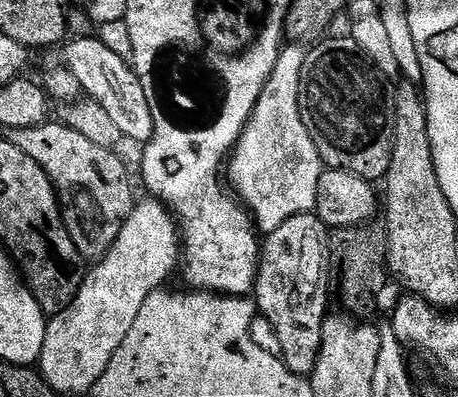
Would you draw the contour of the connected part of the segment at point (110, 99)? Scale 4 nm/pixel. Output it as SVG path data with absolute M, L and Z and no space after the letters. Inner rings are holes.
M78 39L72 43L65 48L65 70L74 74L89 98L95 99L100 106L108 109L116 129L120 129L123 137L127 140L135 139L139 145L149 143L154 135L154 114L150 112L146 84L138 78L133 66L127 60L125 63L108 44L101 43L98 39Z

